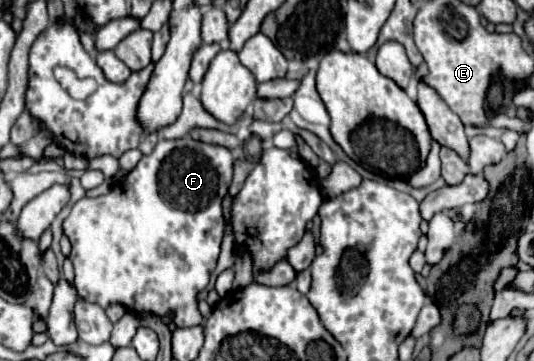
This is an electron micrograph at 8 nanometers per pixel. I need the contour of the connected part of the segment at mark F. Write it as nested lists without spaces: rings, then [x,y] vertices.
[[[181,136],[175,140],[159,140],[157,148],[149,154],[143,156],[139,160],[139,164],[127,174],[127,178],[123,182],[117,182],[115,192],[113,188],[109,190],[109,194],[105,196],[97,196],[97,198],[83,198],[79,200],[71,214],[67,216],[67,220],[63,222],[63,230],[67,234],[67,238],[71,240],[71,262],[75,268],[75,288],[77,294],[85,300],[93,300],[95,304],[101,304],[103,308],[107,308],[109,304],[125,304],[125,308],[133,314],[143,314],[143,312],[151,312],[157,316],[169,316],[173,314],[173,322],[177,326],[193,326],[193,324],[201,324],[203,316],[197,310],[197,294],[203,292],[209,286],[211,274],[215,272],[217,266],[217,258],[219,258],[219,246],[221,246],[221,238],[223,238],[223,230],[225,230],[225,220],[223,220],[223,208],[221,202],[227,196],[229,184],[233,180],[233,154],[229,148],[225,146],[215,146],[215,144],[207,144],[207,142],[197,142],[191,136]]]

